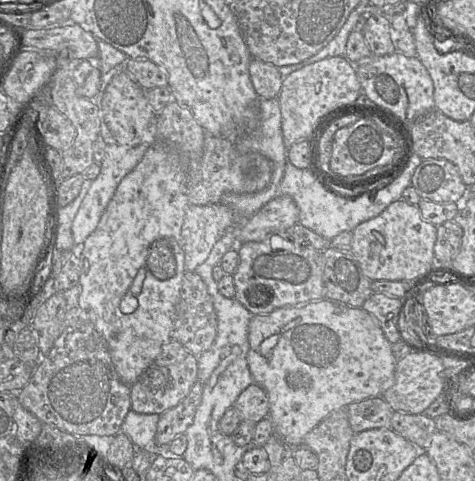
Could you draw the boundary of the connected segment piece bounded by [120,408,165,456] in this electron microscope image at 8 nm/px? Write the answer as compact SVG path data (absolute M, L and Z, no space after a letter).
M130 408L121 425L120 432L125 434L137 449L155 456L160 450L165 449L159 448L155 443L158 420L158 414L141 414Z

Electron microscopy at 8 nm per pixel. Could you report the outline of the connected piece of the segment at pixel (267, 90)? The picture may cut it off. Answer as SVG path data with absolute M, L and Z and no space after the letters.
M252 58L249 63L249 74L260 99L278 97L283 82L278 67L260 59Z

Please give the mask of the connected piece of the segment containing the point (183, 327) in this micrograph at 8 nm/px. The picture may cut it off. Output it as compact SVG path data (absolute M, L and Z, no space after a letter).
M195 271L184 272L179 300L176 306L171 340L181 344L195 356L207 351L217 334L217 315L206 284Z

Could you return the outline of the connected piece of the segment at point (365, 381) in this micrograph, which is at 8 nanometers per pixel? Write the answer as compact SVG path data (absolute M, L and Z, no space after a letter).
M321 299L300 306L286 306L267 314L253 315L248 325L249 351L247 363L254 382L267 393L269 401L269 418L274 428L274 435L292 447L303 446L304 437L330 413L348 405L371 397L382 397L383 393L394 383L397 360L392 352L392 345L385 337L378 320L362 307L351 307L346 304Z

